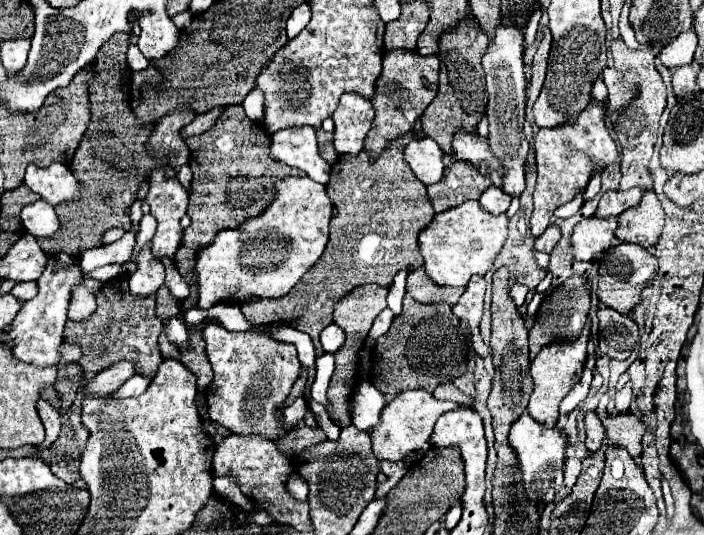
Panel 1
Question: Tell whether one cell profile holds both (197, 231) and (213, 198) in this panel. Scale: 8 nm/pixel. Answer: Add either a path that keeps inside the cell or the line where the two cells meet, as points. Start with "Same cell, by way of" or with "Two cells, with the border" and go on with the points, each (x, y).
Same cell, by way of (204, 226), (210, 208)

